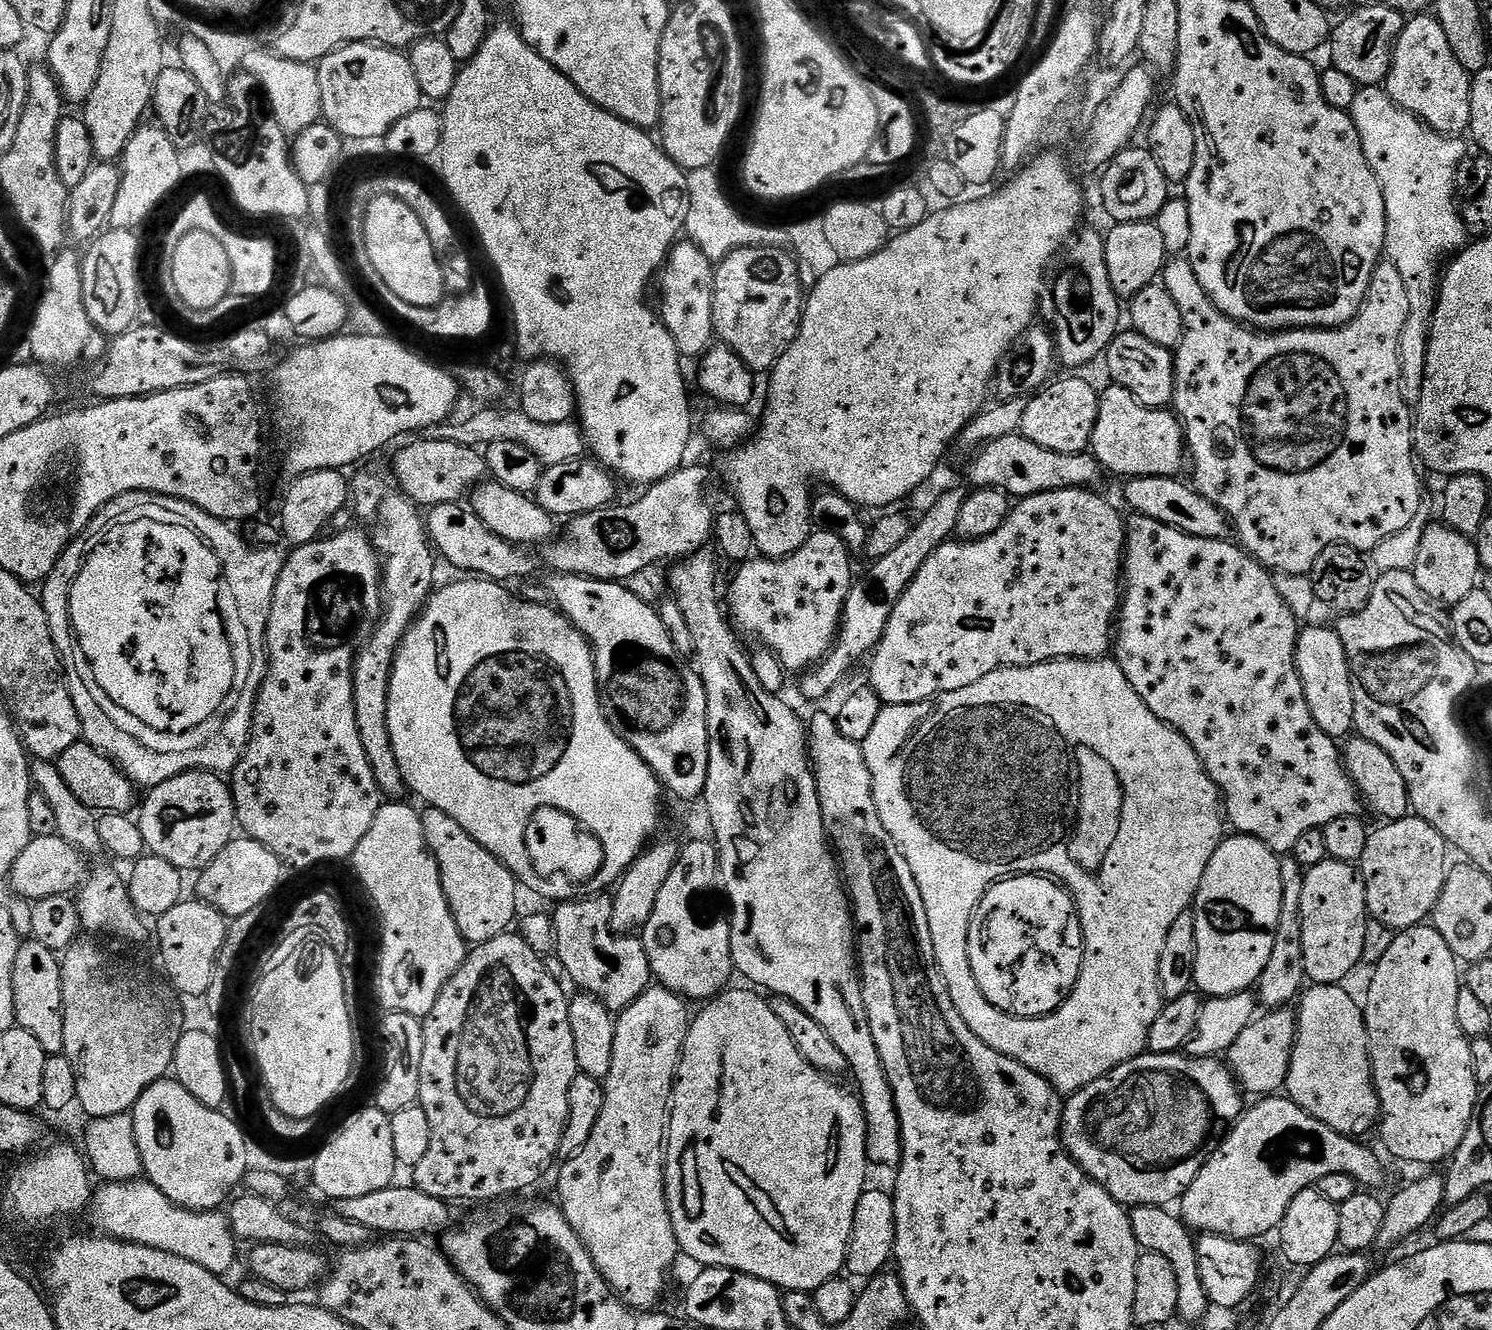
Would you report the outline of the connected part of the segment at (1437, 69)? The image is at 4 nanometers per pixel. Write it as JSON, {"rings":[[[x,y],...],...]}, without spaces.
{"rings":[[[1416,14],[1405,23],[1392,48],[1386,91],[1398,105],[1412,112],[1436,132],[1464,134],[1470,128],[1470,90],[1472,76],[1450,50],[1450,41],[1432,14]]]}

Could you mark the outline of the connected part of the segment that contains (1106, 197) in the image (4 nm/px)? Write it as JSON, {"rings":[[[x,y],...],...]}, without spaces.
{"rings":[[[1129,146],[1121,150],[1114,159],[1099,173],[1100,200],[1104,203],[1104,212],[1109,221],[1125,224],[1126,222],[1152,222],[1170,199],[1170,185],[1162,166],[1154,162],[1147,147]]]}

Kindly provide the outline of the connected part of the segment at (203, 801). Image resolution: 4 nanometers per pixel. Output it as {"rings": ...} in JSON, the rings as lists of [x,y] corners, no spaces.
{"rings":[[[203,770],[183,772],[147,789],[145,796],[148,797],[143,797],[138,808],[144,847],[151,855],[166,858],[170,866],[182,873],[203,872],[237,835],[232,789],[223,775]]]}

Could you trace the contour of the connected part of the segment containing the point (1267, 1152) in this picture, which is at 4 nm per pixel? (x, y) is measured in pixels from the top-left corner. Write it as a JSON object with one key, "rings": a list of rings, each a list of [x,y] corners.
{"rings":[[[1273,1094],[1257,1099],[1253,1104],[1256,1105],[1249,1112],[1247,1109],[1232,1125],[1178,1201],[1178,1215],[1193,1233],[1251,1241],[1256,1238],[1252,1236],[1264,1236],[1271,1228],[1272,1231],[1279,1229],[1290,1202],[1294,1202],[1302,1190],[1319,1185],[1326,1174],[1350,1174],[1360,1186],[1383,1182],[1384,1168],[1364,1142],[1338,1134],[1338,1130],[1330,1130],[1326,1122],[1318,1122],[1318,1118],[1283,1095]]]}

